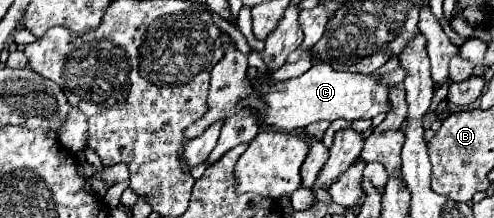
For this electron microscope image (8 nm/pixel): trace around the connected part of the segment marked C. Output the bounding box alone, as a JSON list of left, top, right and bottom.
[247,50,393,130]

